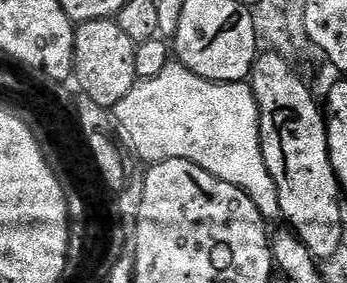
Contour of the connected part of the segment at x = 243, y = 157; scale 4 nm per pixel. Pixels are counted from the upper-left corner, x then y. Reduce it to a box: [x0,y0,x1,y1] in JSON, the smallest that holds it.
[114,64,281,220]

